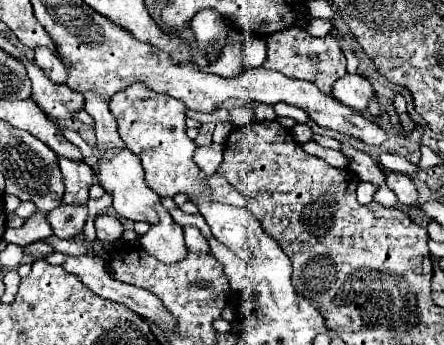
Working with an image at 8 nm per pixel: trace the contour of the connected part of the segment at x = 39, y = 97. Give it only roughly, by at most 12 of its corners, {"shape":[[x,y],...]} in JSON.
{"shape":[[21,60],[33,100],[51,118],[73,118],[83,94],[53,84],[41,68]]}

